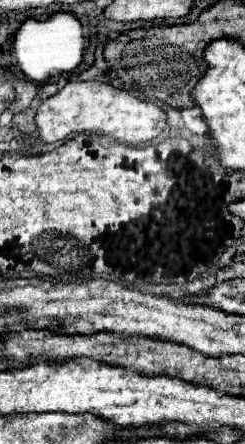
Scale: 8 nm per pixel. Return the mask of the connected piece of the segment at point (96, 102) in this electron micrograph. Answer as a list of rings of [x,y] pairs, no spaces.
[[[67,82],[55,96],[41,102],[35,124],[39,138],[47,144],[61,142],[69,134],[81,132],[105,134],[123,144],[143,144],[157,138],[167,126],[165,112],[159,106],[143,102],[105,82]]]

